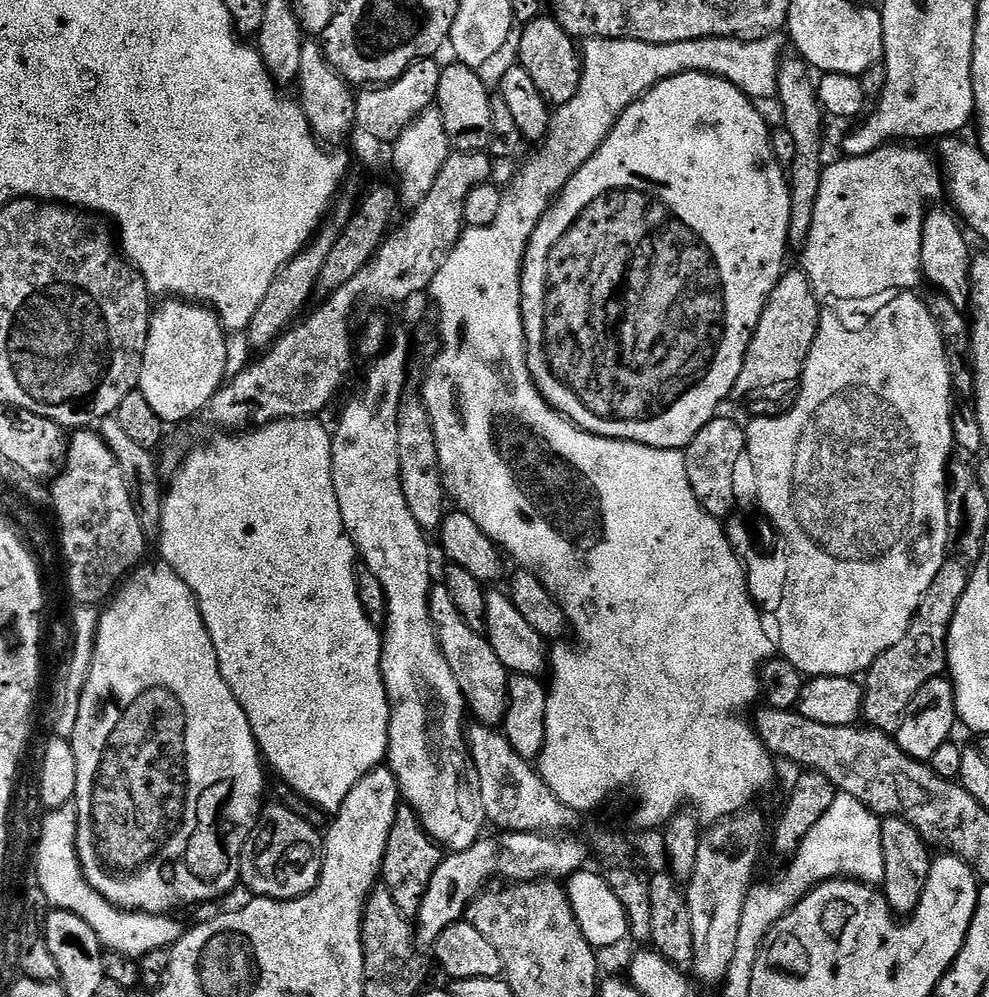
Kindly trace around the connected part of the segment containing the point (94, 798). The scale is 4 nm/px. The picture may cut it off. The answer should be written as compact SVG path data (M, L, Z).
M163 562L155 563L145 563L137 567L117 587L107 605L109 608L100 612L92 665L78 706L78 722L71 736L74 762L78 762L74 825L77 856L86 882L90 882L95 892L102 894L102 898L106 898L111 904L126 912L172 914L175 908L184 908L187 904L199 906L219 901L219 896L224 896L232 887L237 887L240 880L240 855L257 823L257 817L261 814L260 799L264 796L266 768L262 763L260 745L257 744L252 733L250 722L238 698L230 690L226 678L222 678L222 670L218 666L218 654L214 650L214 642L200 613L195 594L170 565Z

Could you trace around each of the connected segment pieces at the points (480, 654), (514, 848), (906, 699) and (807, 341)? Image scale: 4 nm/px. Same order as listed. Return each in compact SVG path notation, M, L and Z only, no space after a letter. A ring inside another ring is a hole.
M447 586L433 587L428 596L428 605L432 611L432 623L436 626L436 637L440 639L440 649L446 662L450 662L450 670L454 670L454 678L458 678L467 711L471 715L473 712L475 719L485 726L503 725L508 709L508 669L498 662L498 654L494 654L487 639L481 633L479 636L476 633L479 631L466 623L462 614L458 614L458 606L454 606Z
M500 830L497 836L485 834L480 837L474 846L470 846L461 852L448 852L441 859L438 870L434 870L434 878L430 878L430 886L426 890L426 898L422 898L422 910L414 917L416 930L416 943L421 949L431 949L444 930L450 926L461 923L468 915L468 907L476 901L477 896L485 891L493 882L519 882L525 884L531 880L555 880L567 881L575 872L581 871L590 856L590 848L583 844L572 834L545 834L543 832L510 832Z
M959 558L945 559L942 570L938 570L934 582L930 582L930 590L925 594L920 611L906 630L902 642L898 642L898 646L890 646L890 650L883 652L868 667L862 680L862 720L867 727L895 734L902 726L910 702L914 702L914 694L918 694L926 682L945 675L948 666L948 627L952 625L962 594L966 594L969 579L970 572L965 561Z
M802 270L785 271L762 310L762 318L754 330L746 358L742 362L742 374L738 374L735 395L751 397L769 390L776 383L799 380L804 373L810 346L814 346L814 338L818 334L821 311L821 301L814 294L808 275Z

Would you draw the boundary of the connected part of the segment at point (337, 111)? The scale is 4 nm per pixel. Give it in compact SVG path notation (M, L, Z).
M316 38L305 39L298 65L295 83L300 84L298 103L306 114L306 122L312 127L317 140L328 146L340 146L356 128L356 98L353 85L338 74L324 53L323 43Z

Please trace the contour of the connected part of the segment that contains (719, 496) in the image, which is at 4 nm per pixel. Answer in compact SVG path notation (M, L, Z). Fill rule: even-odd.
M717 418L709 422L705 428L683 449L686 458L686 474L690 478L690 486L698 498L704 512L717 518L728 518L733 515L732 507L736 504L736 467L746 456L746 432L732 420Z

